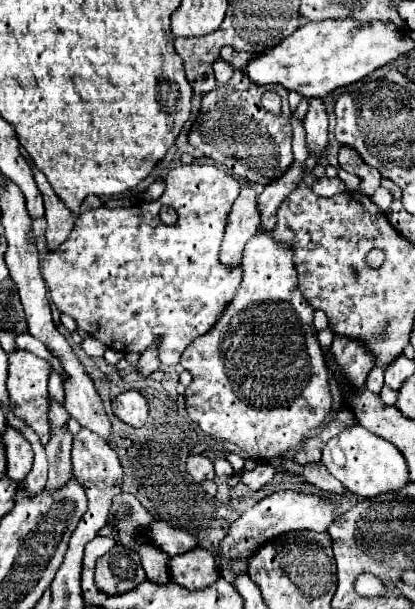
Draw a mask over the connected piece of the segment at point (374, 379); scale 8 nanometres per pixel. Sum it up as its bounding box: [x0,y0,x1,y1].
[365,368,383,392]

